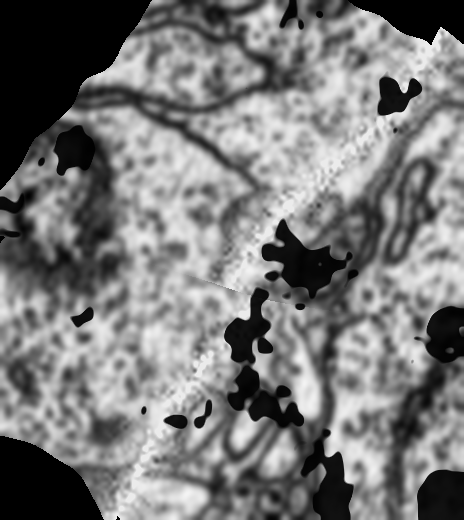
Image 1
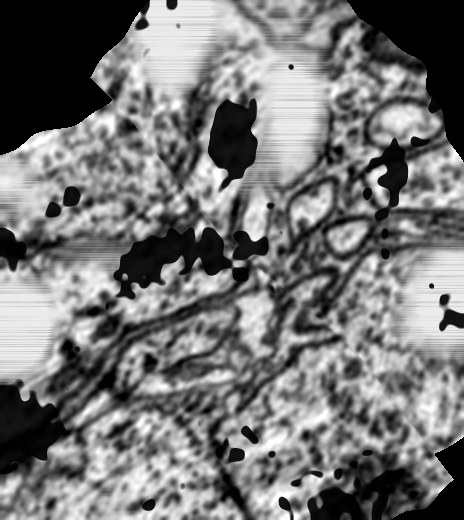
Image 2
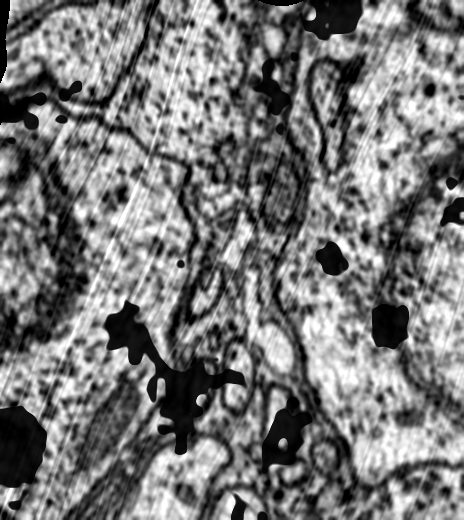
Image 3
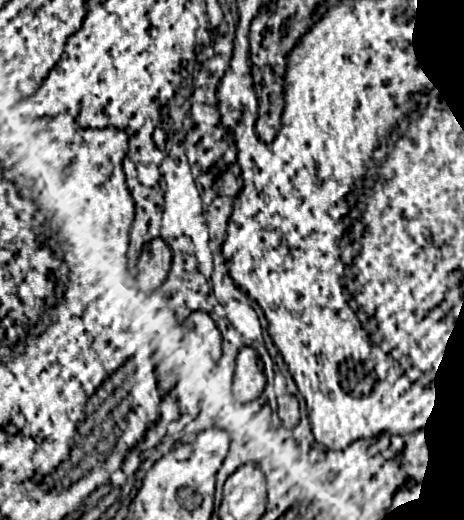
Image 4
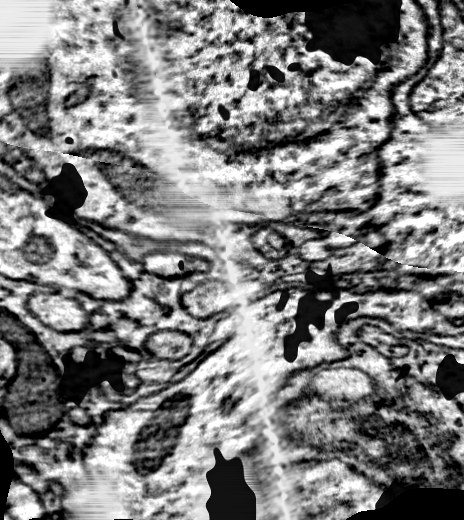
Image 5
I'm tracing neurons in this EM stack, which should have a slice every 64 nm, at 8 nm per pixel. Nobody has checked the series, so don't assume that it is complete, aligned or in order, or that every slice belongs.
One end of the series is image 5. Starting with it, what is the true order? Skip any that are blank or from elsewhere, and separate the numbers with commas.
5, 4, 3, 1, 2

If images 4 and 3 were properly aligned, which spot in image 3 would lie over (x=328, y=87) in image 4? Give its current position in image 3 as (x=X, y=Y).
(x=396, y=129)

